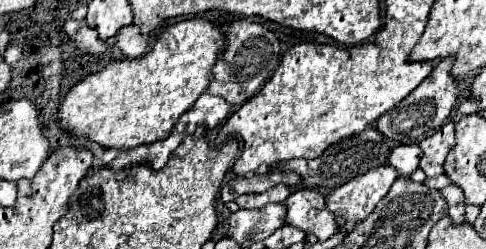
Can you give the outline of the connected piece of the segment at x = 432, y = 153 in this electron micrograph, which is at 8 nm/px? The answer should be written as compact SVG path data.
M449 121L437 133L433 133L431 137L427 137L419 143L419 147L423 149L419 167L425 171L427 177L435 177L435 175L443 173L443 161L445 161L447 153L455 147L455 131L453 129L455 129L455 123Z

